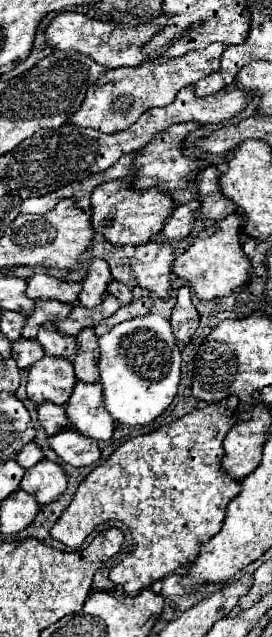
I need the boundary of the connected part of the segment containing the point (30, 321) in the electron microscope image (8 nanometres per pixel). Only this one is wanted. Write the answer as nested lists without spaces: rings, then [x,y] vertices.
[[[37,300],[35,304],[37,306],[35,306],[33,314],[27,318],[27,324],[23,328],[23,338],[27,338],[27,340],[37,338],[39,326],[45,326],[49,322],[57,322],[59,318],[67,318],[67,314],[71,314],[71,306],[75,306],[75,304],[55,302],[55,300],[49,300],[49,302]]]

